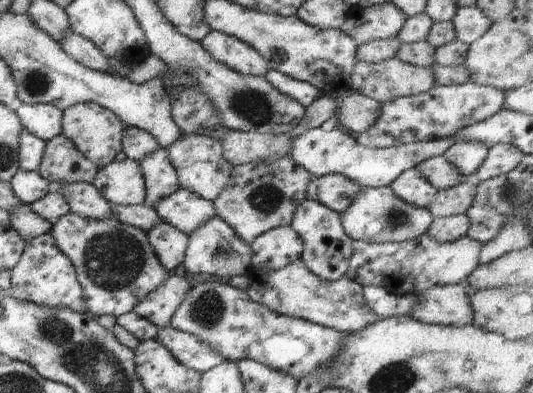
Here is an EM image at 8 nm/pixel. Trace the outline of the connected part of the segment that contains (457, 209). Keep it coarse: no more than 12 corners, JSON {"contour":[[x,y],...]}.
{"contour":[[471,180],[439,190],[429,212],[433,218],[466,214],[474,204]]}

